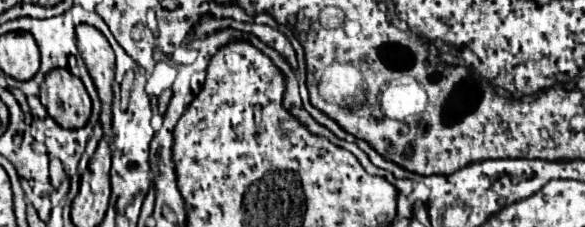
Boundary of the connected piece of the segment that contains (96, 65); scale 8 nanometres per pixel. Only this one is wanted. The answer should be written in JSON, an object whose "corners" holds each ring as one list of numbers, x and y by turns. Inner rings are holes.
{"corners":[[80,25,76,27,76,45,78,51,86,63,86,69,98,89,98,97,102,101,102,127,104,127,104,139,110,139,112,135,112,99,114,99,114,51,106,37,90,27]]}

